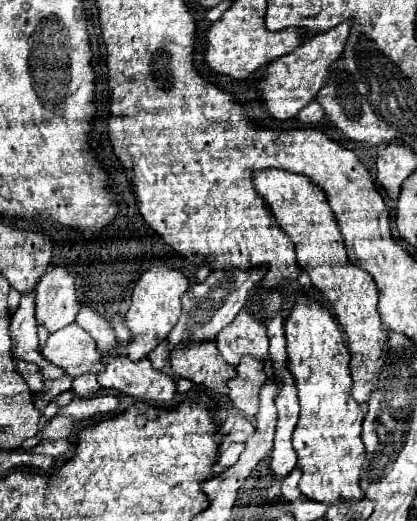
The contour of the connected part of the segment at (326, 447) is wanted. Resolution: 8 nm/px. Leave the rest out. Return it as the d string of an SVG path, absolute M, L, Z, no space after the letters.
M299 294L295 298L295 306L291 308L285 320L285 338L287 338L287 354L289 354L289 372L295 380L297 398L301 406L299 422L293 432L293 448L299 458L297 466L303 470L299 490L307 498L327 504L333 504L337 500L359 500L363 498L363 492L359 488L359 476L367 462L367 454L361 442L361 422L365 410L351 396L351 374L349 374L351 356L345 346L343 332L339 330L339 324L331 316L331 312L321 302L309 298L307 294Z

